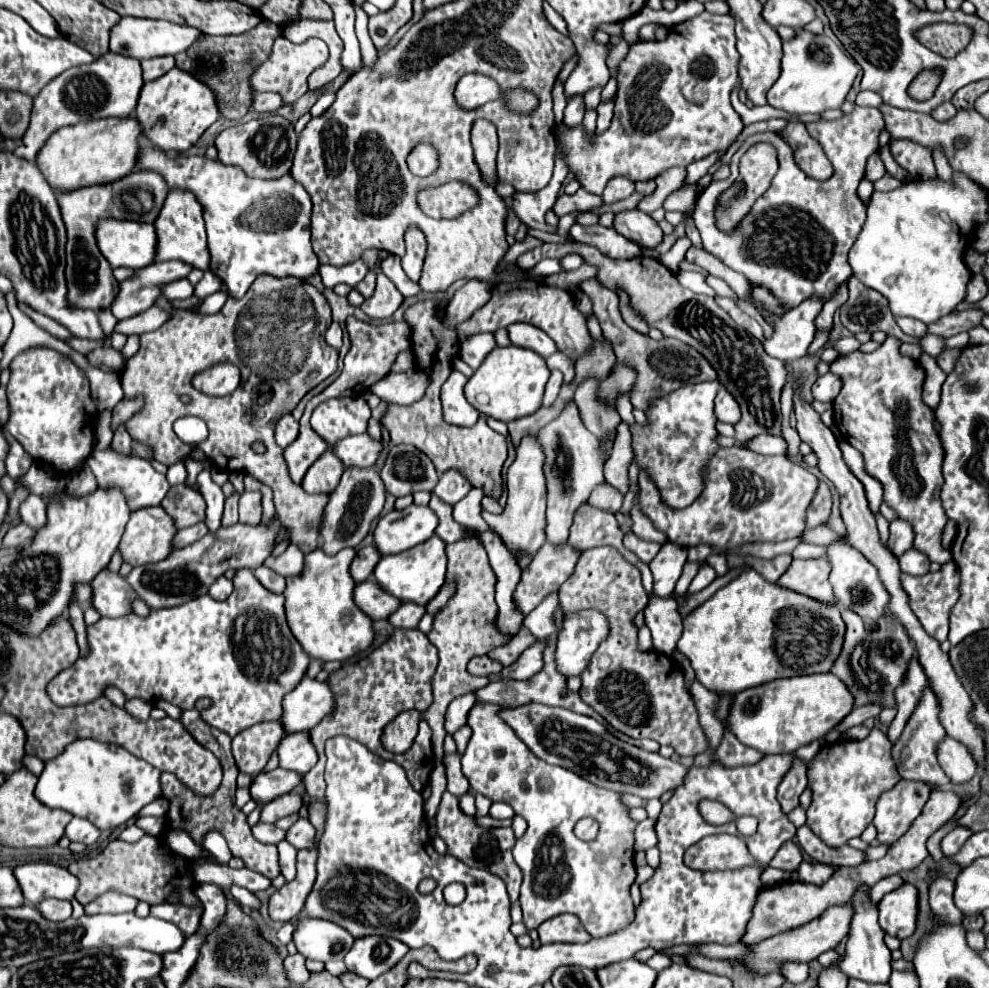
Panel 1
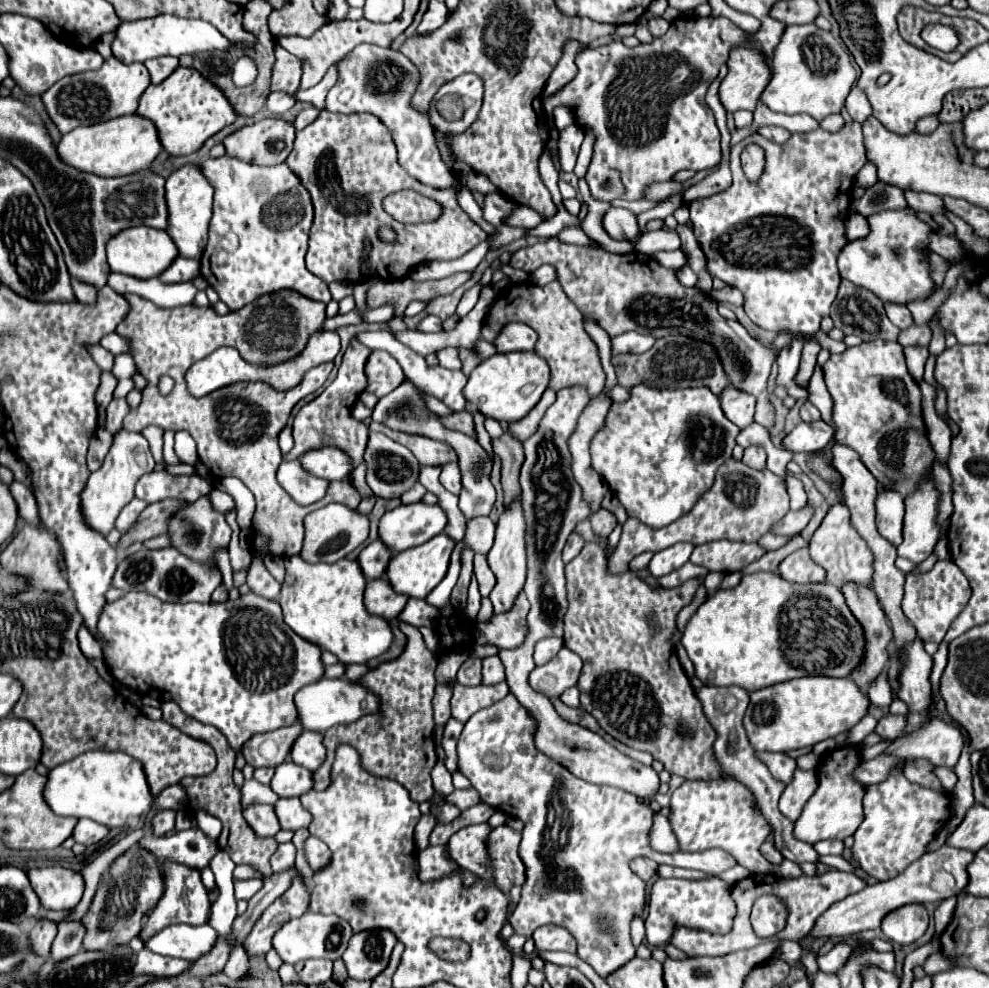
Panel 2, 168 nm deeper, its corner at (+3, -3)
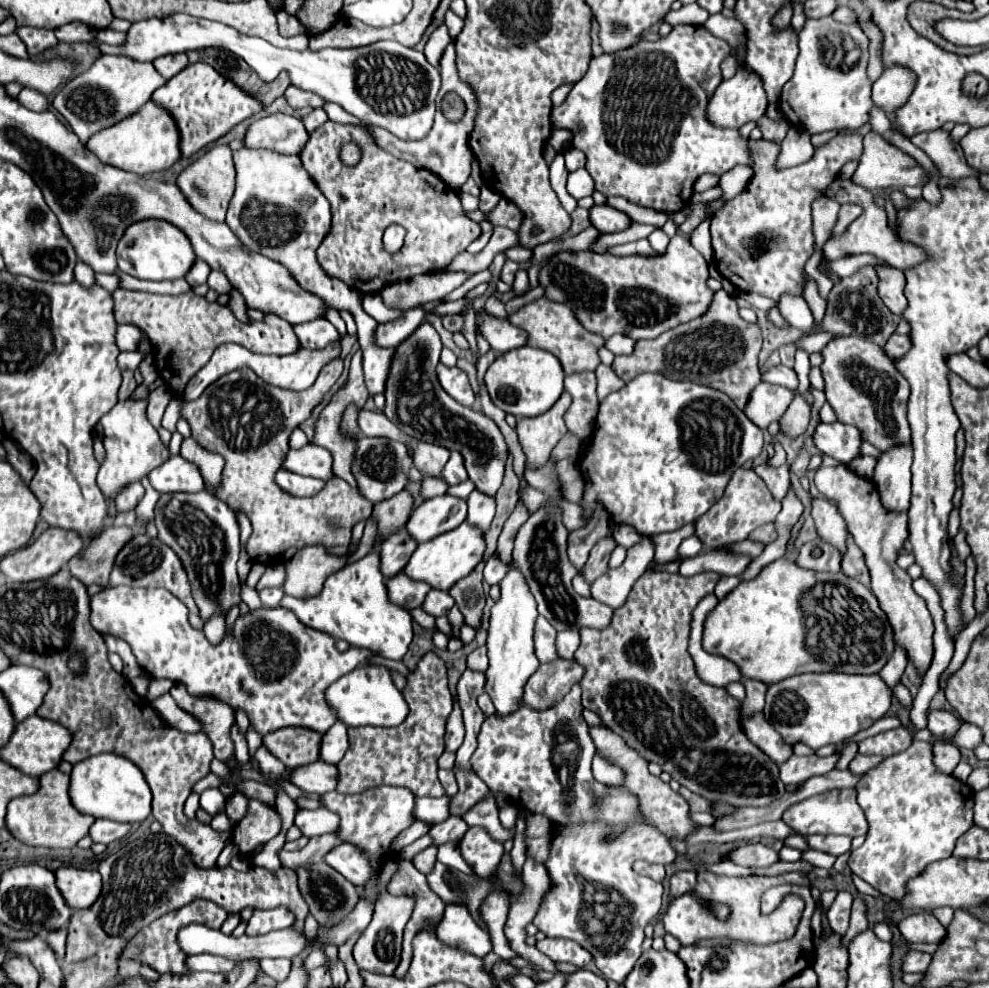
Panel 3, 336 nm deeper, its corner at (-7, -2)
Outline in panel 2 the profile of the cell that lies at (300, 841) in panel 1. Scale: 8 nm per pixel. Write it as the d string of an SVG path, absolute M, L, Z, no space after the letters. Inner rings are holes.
M309 836L305 840L305 858L313 870L319 870L329 862L329 848L319 838Z

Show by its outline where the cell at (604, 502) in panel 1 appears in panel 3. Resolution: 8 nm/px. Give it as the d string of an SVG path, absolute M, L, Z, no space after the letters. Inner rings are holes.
M605 537L601 539L593 549L591 549L591 555L585 563L585 567L579 571L583 575L583 579L591 585L597 577L601 577L603 573L607 573L609 569L609 557L611 557L611 551L615 549L615 541L611 537Z

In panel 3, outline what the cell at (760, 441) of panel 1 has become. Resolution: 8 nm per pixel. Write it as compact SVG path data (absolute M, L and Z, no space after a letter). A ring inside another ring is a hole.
M821 423L813 435L815 445L821 453L837 459L839 463L849 463L861 453L861 433L853 425L845 423Z

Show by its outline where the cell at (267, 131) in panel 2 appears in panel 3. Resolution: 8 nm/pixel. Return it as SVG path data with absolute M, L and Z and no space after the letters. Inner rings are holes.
M275 113L263 119L257 119L249 125L245 135L245 145L251 149L271 149L277 153L293 155L301 153L309 135L301 119L285 113Z

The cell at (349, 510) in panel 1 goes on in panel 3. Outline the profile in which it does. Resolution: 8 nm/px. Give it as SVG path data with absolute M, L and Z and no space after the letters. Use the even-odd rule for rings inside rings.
M323 545L299 549L287 563L283 591L291 597L311 597L323 589L325 579L345 565L345 557L327 555Z

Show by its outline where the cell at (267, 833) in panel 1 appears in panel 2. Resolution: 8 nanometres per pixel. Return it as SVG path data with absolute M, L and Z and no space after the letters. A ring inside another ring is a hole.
M251 804L245 810L245 820L253 828L253 832L261 838L275 836L281 830L277 816L273 812L273 806L267 806L267 804Z

